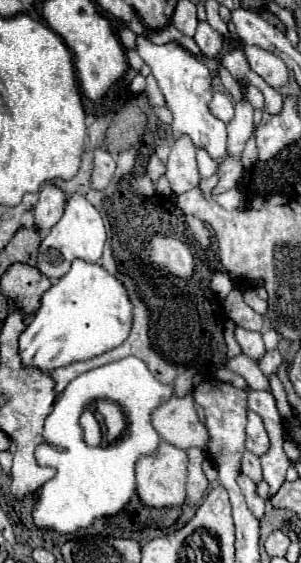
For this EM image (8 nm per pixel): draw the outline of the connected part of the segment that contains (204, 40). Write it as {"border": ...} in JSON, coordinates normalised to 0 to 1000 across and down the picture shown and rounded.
{"border":[[[664,37],[664,41],[658,41],[645,73],[651,73],[658,83],[671,87],[671,94],[691,98],[691,101],[718,101],[718,98],[738,91],[738,80],[744,80],[738,66],[731,66],[684,37]]]}

